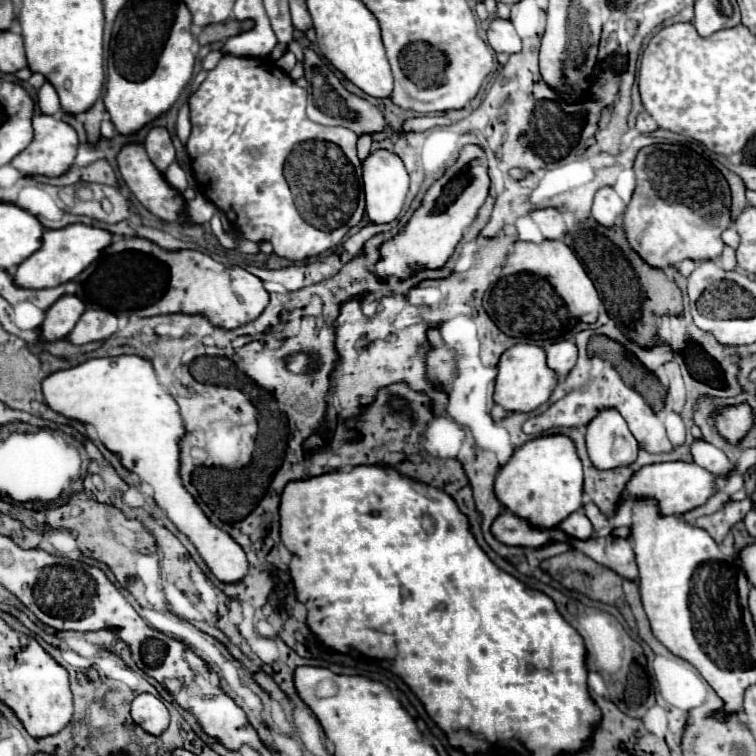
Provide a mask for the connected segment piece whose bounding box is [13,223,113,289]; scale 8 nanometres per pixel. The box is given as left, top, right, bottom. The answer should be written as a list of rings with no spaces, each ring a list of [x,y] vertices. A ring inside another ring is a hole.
[[[73,223],[63,229],[47,229],[45,245],[37,253],[33,253],[29,261],[23,261],[19,265],[13,279],[17,281],[17,285],[25,285],[29,289],[43,289],[43,287],[53,287],[53,285],[73,281],[111,245],[111,239],[113,239],[111,231],[93,225],[83,225],[83,223]]]

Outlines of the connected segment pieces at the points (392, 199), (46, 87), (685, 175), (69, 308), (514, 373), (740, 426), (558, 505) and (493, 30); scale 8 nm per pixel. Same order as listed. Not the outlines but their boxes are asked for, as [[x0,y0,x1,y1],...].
[[363,149,409,223],[39,81,61,115],[623,143,731,269],[41,295,85,341],[495,343,557,413],[713,403,755,445],[495,435,583,529],[487,17,521,53]]

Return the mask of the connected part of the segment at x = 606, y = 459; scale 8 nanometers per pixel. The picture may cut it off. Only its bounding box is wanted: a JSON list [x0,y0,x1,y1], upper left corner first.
[587,409,639,469]

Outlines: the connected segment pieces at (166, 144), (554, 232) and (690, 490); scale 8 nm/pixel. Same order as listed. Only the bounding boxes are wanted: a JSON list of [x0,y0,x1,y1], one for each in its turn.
[[149,127,175,173],[531,207,567,239],[629,461,717,515]]

